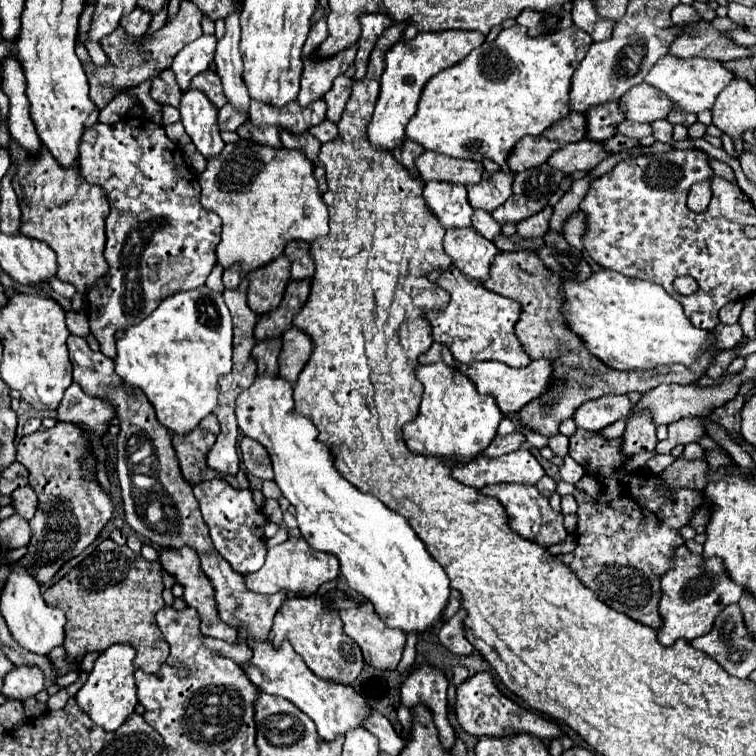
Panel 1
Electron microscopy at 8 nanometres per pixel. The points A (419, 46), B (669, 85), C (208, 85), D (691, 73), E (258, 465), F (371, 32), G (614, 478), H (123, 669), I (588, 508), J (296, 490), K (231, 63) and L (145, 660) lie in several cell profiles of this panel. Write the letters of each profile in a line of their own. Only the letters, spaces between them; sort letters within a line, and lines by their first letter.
A
B D
C
E
F
G I
H
J
K
L

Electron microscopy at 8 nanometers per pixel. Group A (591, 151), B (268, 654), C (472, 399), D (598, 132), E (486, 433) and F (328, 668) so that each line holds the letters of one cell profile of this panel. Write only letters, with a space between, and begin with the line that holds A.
A
B
C E
D
F

